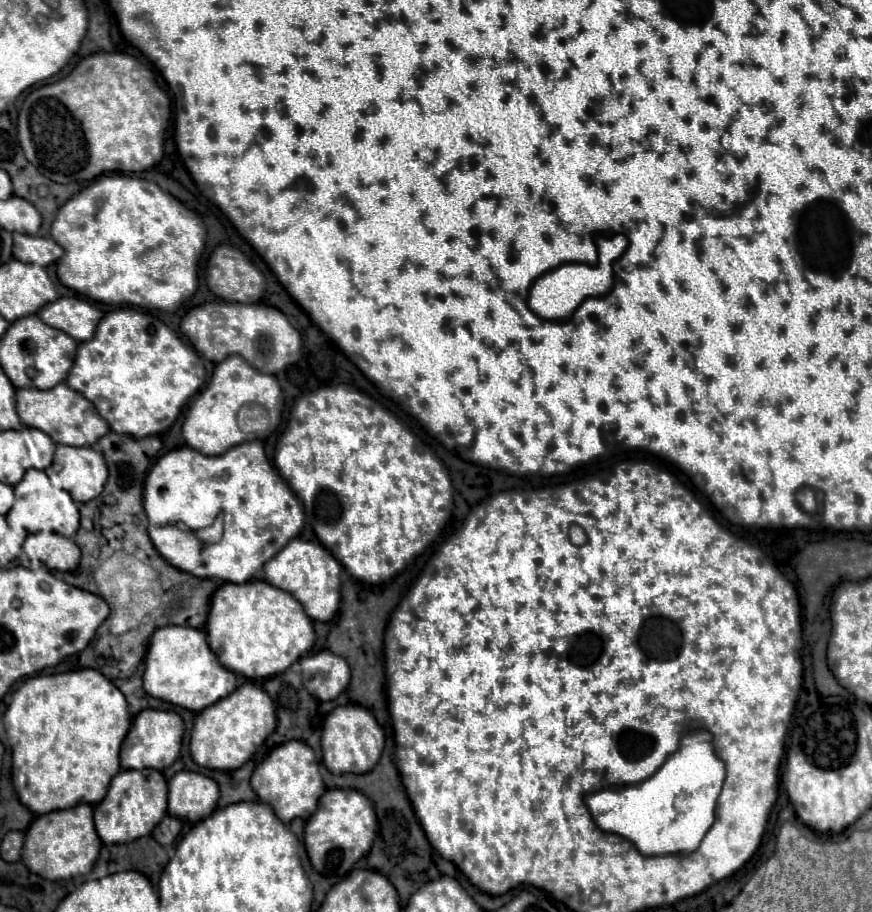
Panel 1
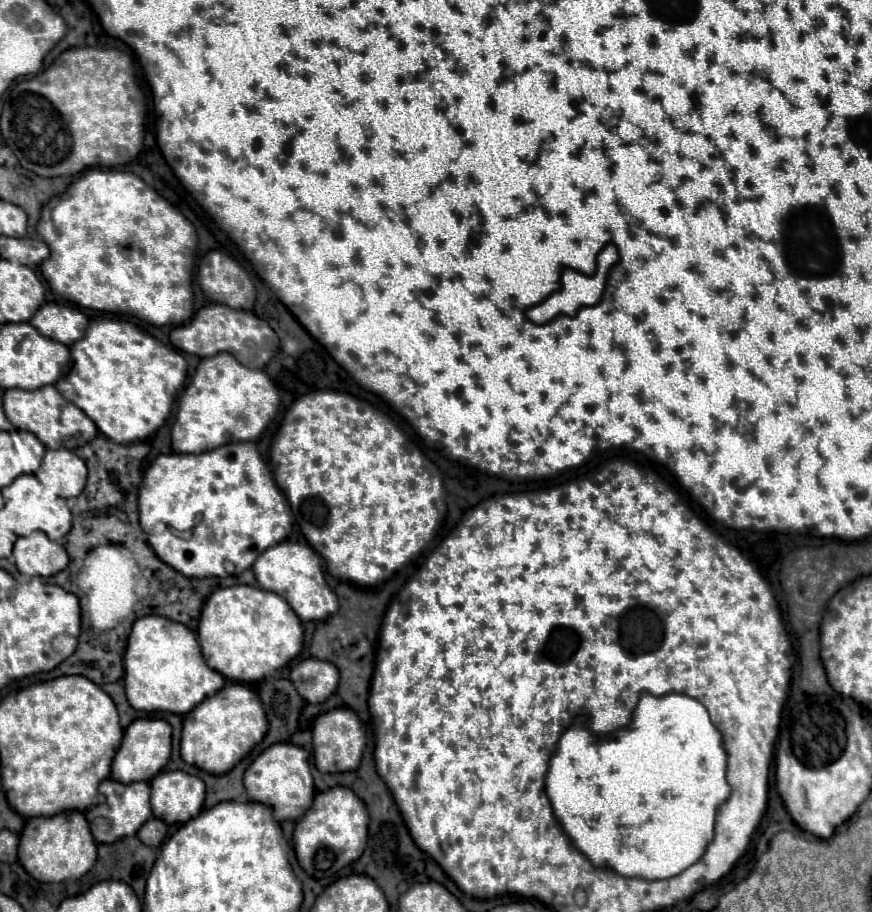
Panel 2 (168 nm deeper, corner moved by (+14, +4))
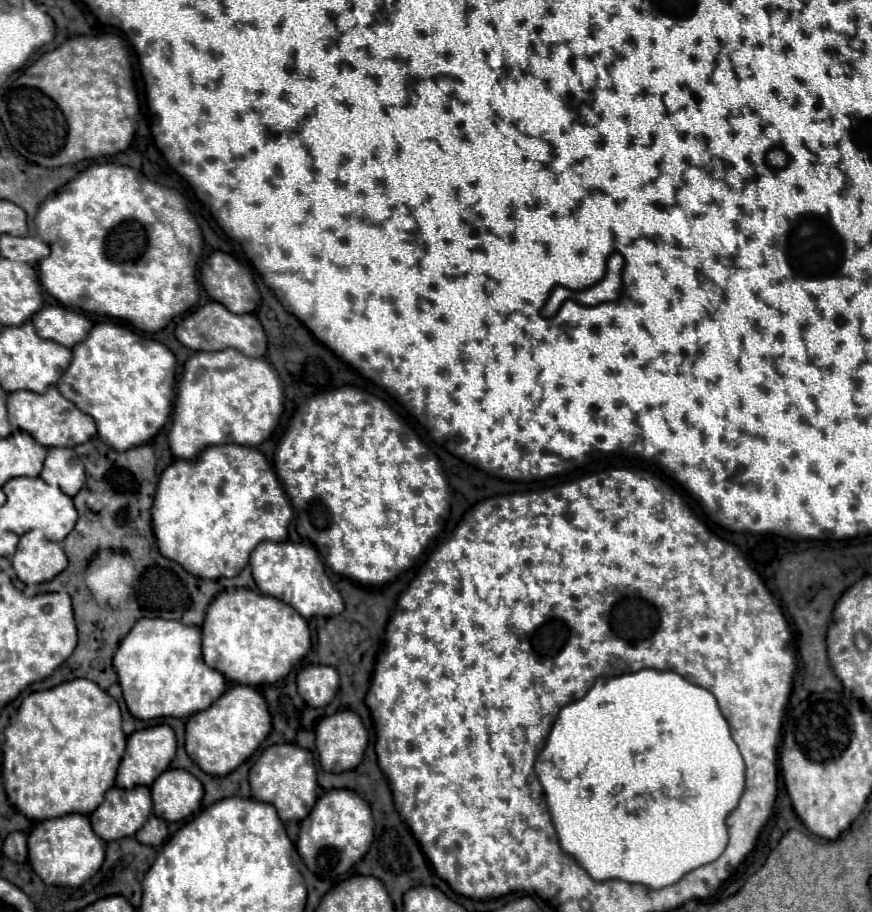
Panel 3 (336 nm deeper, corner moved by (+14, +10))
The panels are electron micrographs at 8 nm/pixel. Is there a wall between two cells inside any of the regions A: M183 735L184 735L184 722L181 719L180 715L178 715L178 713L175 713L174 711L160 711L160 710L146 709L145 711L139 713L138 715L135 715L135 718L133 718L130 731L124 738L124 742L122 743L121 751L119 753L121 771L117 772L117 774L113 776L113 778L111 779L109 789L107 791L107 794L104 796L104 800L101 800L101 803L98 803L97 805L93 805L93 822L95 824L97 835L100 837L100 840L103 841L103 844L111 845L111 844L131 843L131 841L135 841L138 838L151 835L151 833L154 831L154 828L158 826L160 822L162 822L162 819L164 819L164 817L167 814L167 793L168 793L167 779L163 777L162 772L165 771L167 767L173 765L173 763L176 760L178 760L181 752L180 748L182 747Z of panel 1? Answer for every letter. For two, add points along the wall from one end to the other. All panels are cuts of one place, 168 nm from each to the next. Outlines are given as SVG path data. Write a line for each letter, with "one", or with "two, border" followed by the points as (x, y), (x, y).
A: two, border (121, 770), (154, 767), (161, 772)

